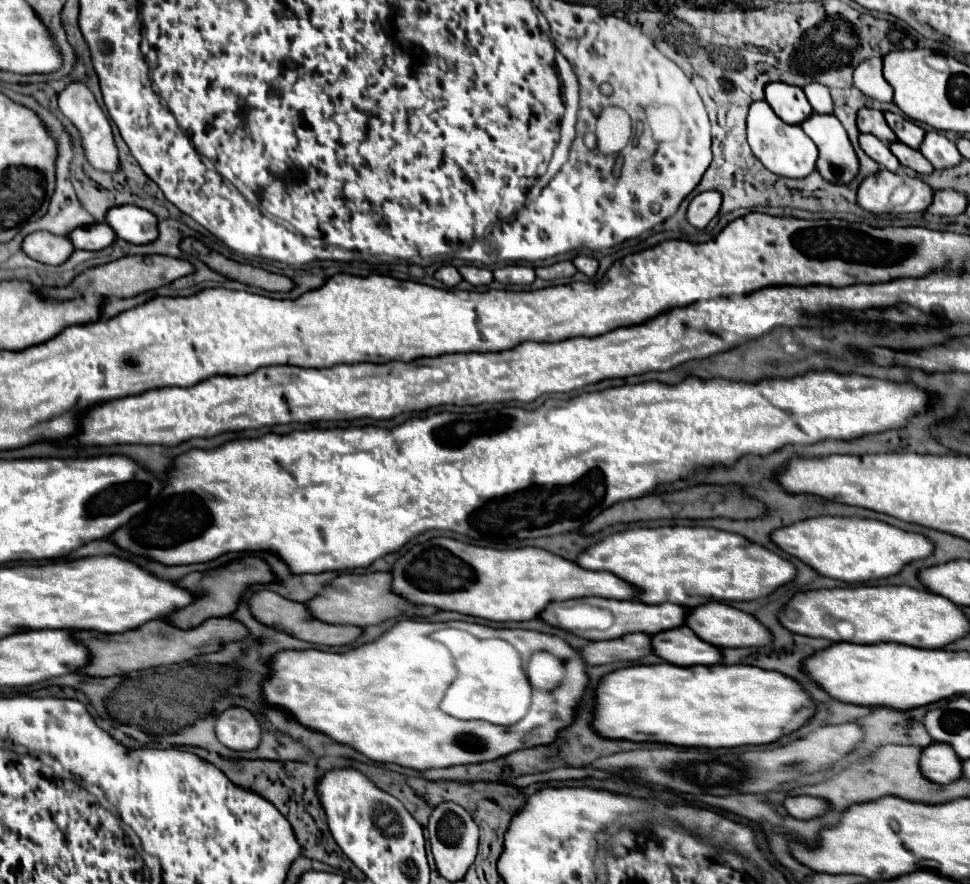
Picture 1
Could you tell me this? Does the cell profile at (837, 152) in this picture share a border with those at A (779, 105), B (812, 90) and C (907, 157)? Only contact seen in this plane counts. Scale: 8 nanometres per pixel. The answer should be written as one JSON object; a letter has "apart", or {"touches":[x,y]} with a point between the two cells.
{"A":{"touches":[807,117]},"B":{"touches":[823,114]},"C":"apart"}

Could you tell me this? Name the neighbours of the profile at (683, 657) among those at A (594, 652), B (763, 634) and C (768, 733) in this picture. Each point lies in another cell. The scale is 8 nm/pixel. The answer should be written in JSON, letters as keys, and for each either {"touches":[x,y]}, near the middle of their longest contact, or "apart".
{"A":{"touches":[652,644]},"B":{"touches":[701,638]},"C":{"touches":[692,665]}}

